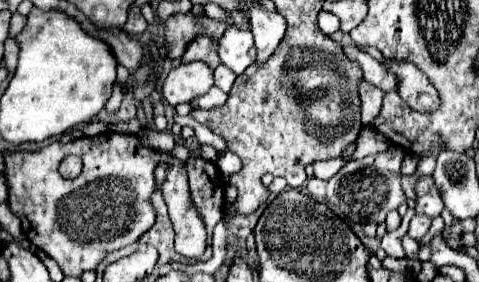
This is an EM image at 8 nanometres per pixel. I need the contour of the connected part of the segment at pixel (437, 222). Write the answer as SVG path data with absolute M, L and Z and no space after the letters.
M441 216L432 220L431 227L424 238L419 241L420 245L429 243L437 234L441 233L445 227L444 220Z

